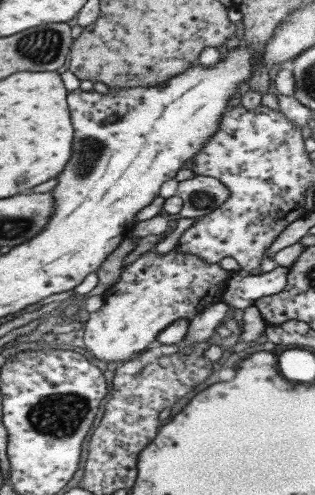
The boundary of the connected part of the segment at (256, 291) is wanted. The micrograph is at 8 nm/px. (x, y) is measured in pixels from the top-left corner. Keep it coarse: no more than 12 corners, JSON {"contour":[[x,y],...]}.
{"contour":[[288,267],[249,275],[233,273],[223,301],[245,309],[287,284]]}

